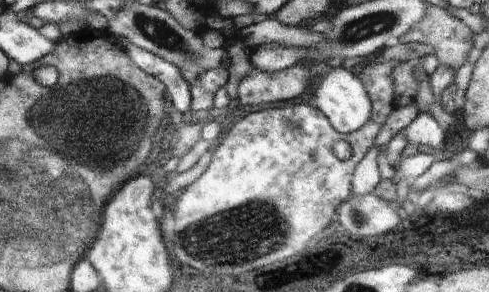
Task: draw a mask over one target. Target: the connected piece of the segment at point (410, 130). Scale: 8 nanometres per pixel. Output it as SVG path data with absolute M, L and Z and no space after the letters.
M421 111L418 117L404 130L407 137L407 145L418 144L423 148L425 145L443 151L445 149L445 132L429 111Z

